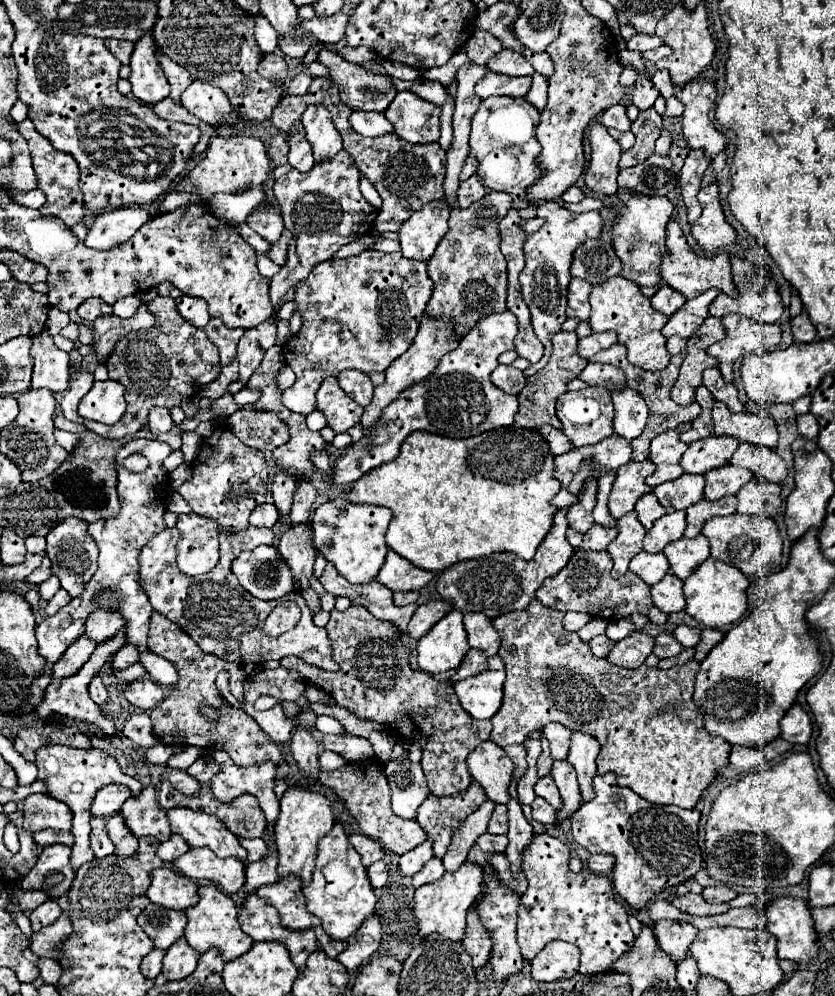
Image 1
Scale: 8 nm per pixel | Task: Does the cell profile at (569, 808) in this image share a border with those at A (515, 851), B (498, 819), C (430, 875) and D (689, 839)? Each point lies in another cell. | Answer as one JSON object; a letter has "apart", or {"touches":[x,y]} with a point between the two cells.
{"A":"apart","B":"apart","C":"apart","D":{"touches":[577,810]}}

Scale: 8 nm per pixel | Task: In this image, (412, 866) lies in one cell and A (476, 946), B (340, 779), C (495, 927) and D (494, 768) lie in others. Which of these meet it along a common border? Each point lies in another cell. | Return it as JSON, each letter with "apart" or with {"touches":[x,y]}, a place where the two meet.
{"A":"apart","B":{"touches":[414,847]},"C":"apart","D":"apart"}

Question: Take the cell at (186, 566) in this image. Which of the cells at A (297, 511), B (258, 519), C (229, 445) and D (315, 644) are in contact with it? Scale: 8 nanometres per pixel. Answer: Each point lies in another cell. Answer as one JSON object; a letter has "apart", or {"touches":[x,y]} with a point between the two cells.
{"A":"apart","B":"apart","C":{"touches":[207,518]},"D":{"touches":[176,556]}}

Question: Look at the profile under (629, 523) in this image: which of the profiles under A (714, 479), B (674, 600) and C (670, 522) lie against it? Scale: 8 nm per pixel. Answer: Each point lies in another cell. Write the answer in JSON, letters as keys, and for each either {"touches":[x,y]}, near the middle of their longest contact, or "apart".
{"A":"apart","B":"apart","C":{"touches":[643,540]}}

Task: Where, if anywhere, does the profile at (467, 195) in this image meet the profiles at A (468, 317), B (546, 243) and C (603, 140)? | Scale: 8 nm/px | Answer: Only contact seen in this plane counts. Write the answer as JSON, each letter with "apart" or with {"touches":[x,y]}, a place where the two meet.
{"A":{"touches":[472,203]},"B":"apart","C":"apart"}

